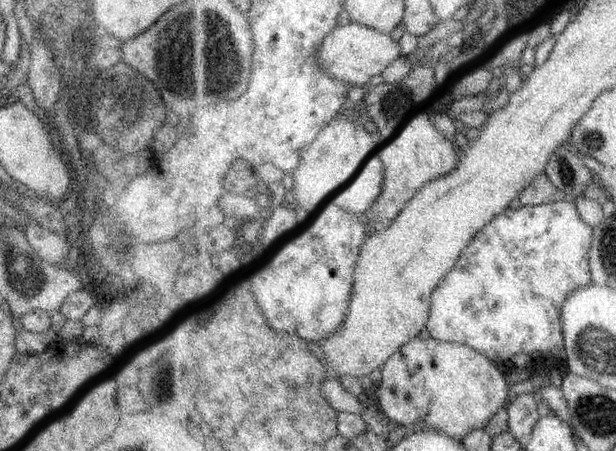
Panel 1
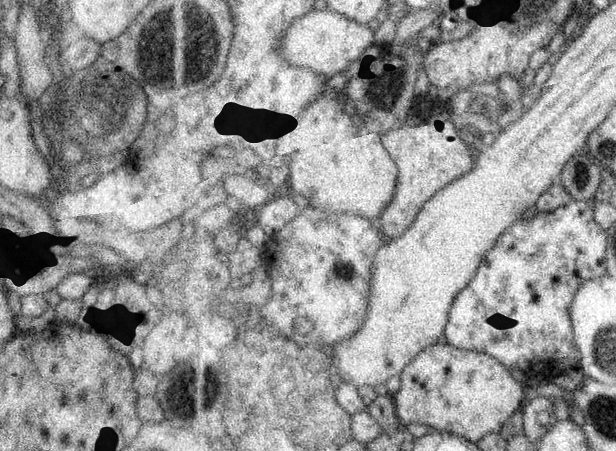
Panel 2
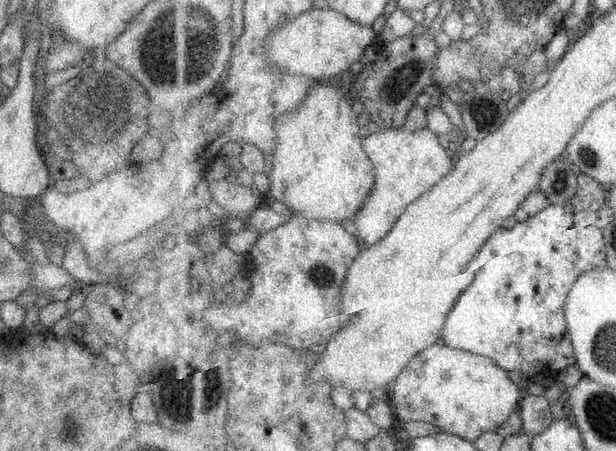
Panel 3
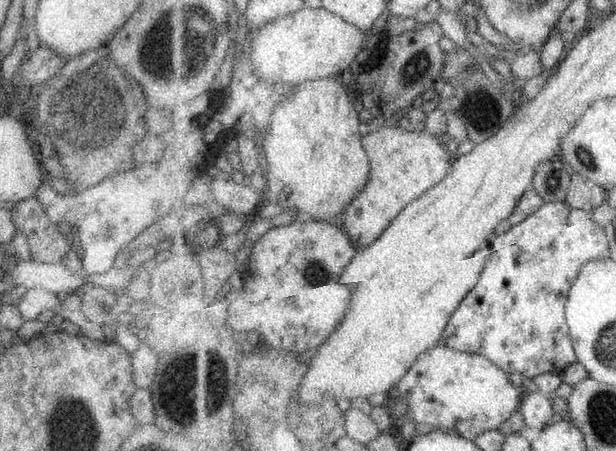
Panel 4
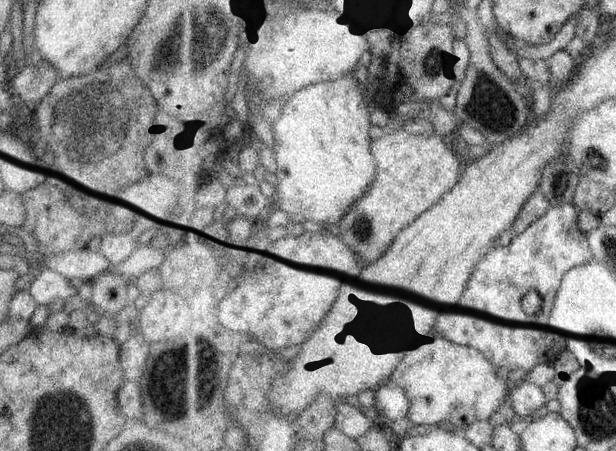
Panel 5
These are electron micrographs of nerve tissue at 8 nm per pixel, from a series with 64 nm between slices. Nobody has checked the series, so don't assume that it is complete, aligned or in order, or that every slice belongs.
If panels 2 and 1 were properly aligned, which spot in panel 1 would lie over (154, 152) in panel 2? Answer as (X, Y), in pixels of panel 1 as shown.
(174, 162)

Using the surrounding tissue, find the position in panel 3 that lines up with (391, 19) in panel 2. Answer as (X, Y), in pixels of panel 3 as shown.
(392, 19)

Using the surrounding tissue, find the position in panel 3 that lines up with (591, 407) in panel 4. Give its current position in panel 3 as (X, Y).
(589, 407)

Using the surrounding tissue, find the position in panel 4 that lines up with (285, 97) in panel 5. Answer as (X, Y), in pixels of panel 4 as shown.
(276, 94)

